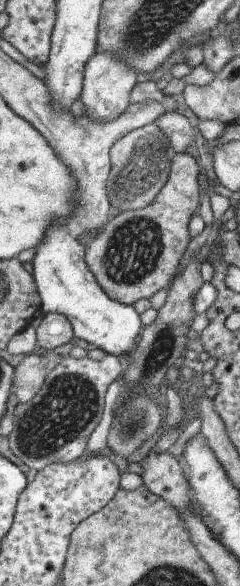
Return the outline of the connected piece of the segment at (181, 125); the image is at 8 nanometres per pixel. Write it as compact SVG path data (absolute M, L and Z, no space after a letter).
M175 111L165 113L153 124L165 131L178 153L187 153L187 148L195 142L197 135L201 136L199 126L195 127L195 124L187 116Z

